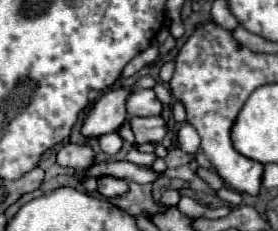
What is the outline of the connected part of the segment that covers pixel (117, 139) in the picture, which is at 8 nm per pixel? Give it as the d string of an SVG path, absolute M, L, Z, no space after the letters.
M110 133L110 135L100 135L98 137L98 143L100 143L100 149L108 155L116 155L122 147L122 137L118 133Z

